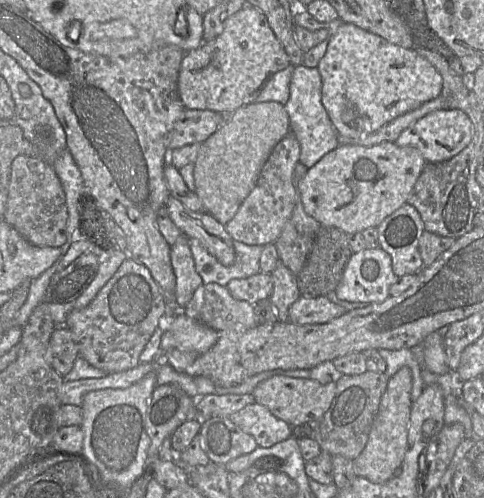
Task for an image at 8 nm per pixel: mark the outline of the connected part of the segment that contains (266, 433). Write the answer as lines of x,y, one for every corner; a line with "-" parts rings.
256,402
229,415
228,419
250,434
262,448
269,448
292,436
292,427
288,423
276,418
268,408

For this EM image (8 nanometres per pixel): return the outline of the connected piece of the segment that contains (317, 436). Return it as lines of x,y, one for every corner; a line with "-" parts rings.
366,371
360,375
342,375
336,381
336,392
328,410
314,422
308,423
310,438
329,455
341,455
354,461
363,451
384,394
388,378
385,373

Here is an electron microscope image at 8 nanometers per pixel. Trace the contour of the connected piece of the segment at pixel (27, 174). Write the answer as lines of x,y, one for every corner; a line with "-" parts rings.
18,155
11,163
4,220
37,247
60,248
67,239
65,193
53,167
38,157

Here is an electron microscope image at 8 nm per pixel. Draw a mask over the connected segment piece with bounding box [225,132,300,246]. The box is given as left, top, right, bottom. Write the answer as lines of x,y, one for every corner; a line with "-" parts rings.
289,132
272,150
257,183
245,198
235,216
225,225
233,240
247,245
273,244
289,221
296,202
293,172
300,158
300,144

